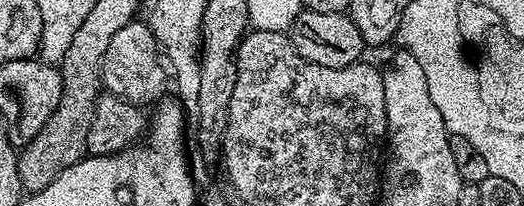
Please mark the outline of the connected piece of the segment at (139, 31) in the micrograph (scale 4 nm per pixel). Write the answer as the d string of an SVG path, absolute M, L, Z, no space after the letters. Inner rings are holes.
M132 22L121 26L121 30L117 30L113 38L109 38L109 46L105 50L101 65L101 84L110 95L117 96L120 100L140 106L151 106L164 95L163 87L166 84L168 87L169 76L165 68L163 73L163 68L159 65L161 49L155 42L155 35L146 23L139 23Z

